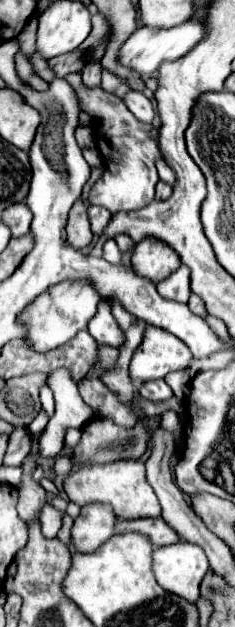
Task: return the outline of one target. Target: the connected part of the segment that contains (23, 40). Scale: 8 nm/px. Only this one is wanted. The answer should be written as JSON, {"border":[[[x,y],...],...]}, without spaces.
{"border":[[[31,18],[23,28],[23,32],[17,36],[23,54],[31,54],[35,50],[35,32],[37,32],[37,18]]]}

